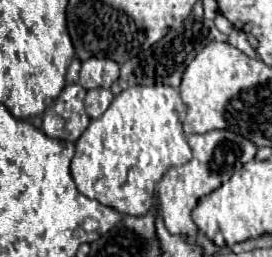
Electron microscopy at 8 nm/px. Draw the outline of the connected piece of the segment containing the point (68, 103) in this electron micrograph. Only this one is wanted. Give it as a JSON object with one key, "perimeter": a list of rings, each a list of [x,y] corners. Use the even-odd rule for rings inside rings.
{"perimeter":[[[66,85],[60,97],[46,109],[42,129],[52,139],[76,143],[88,125],[90,125],[90,117],[86,115],[84,109],[82,87]]]}

